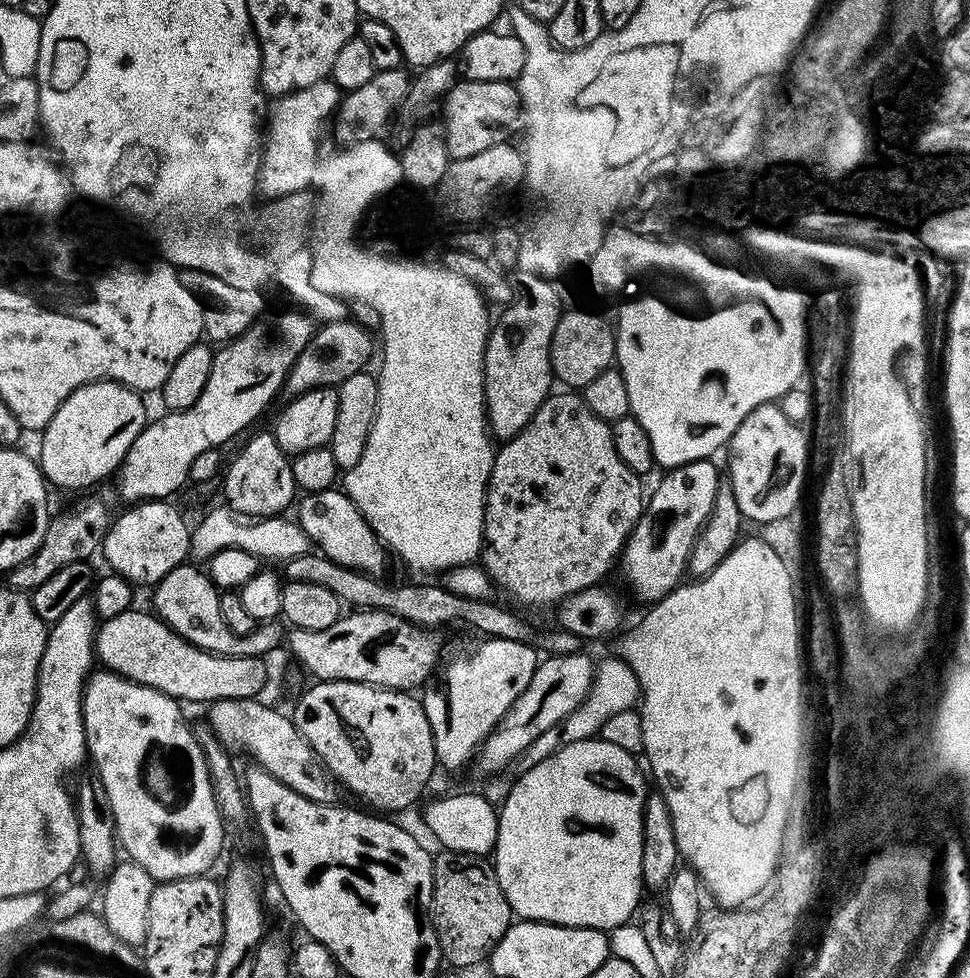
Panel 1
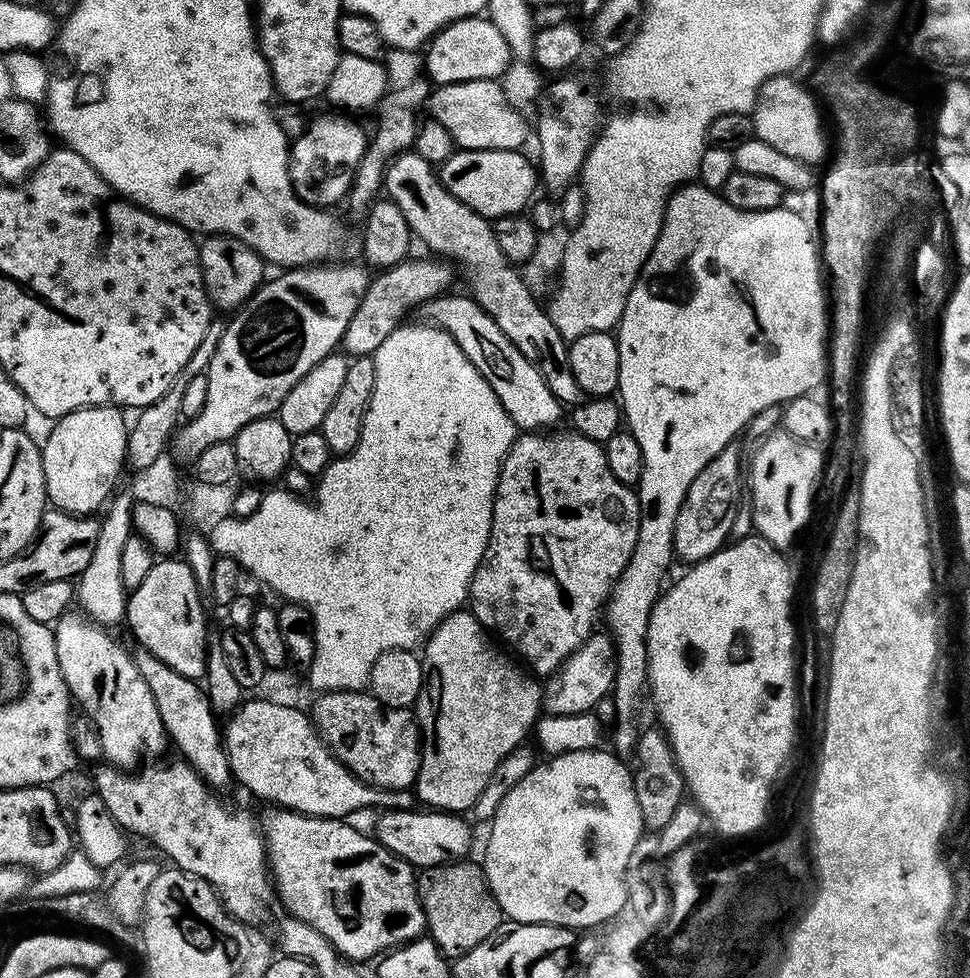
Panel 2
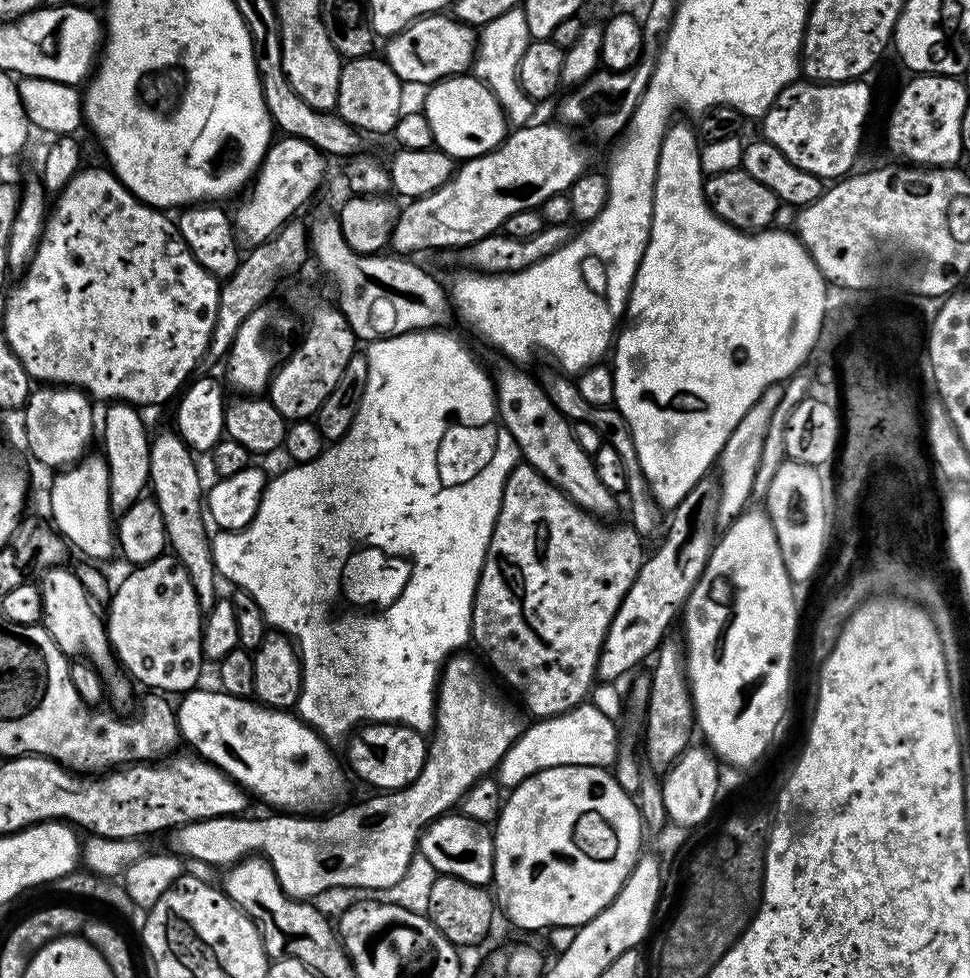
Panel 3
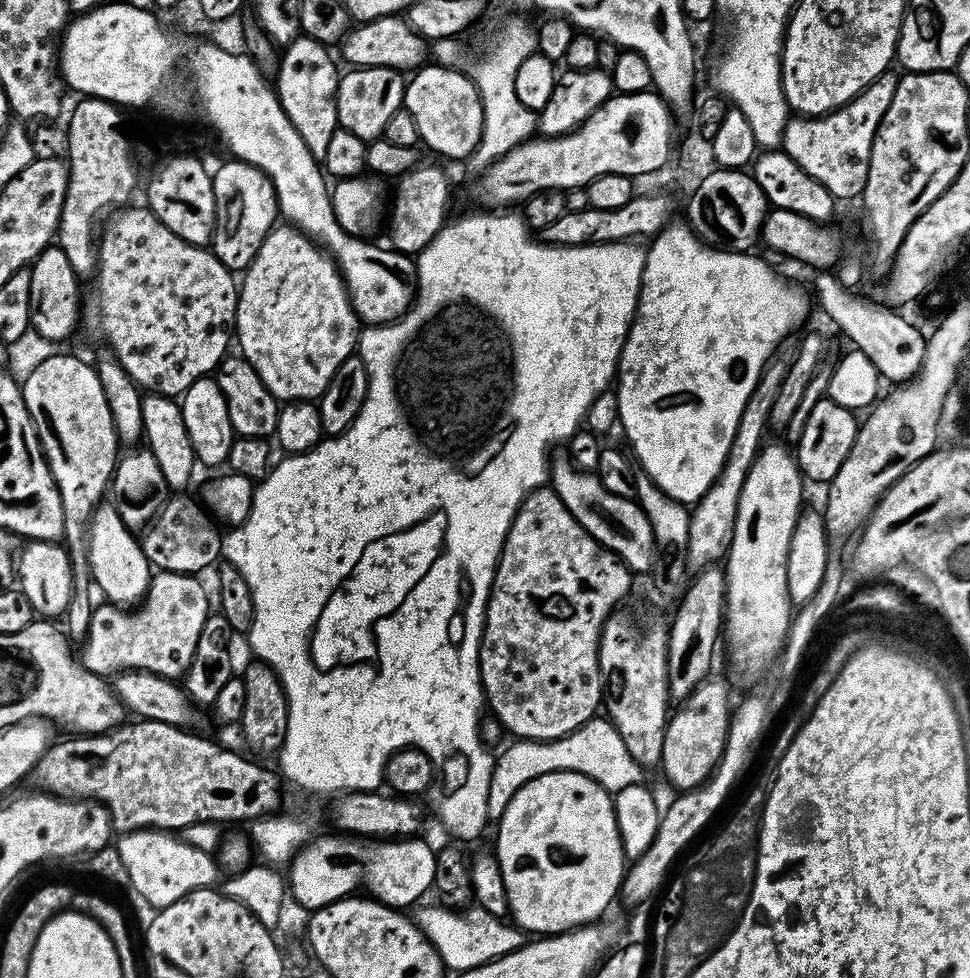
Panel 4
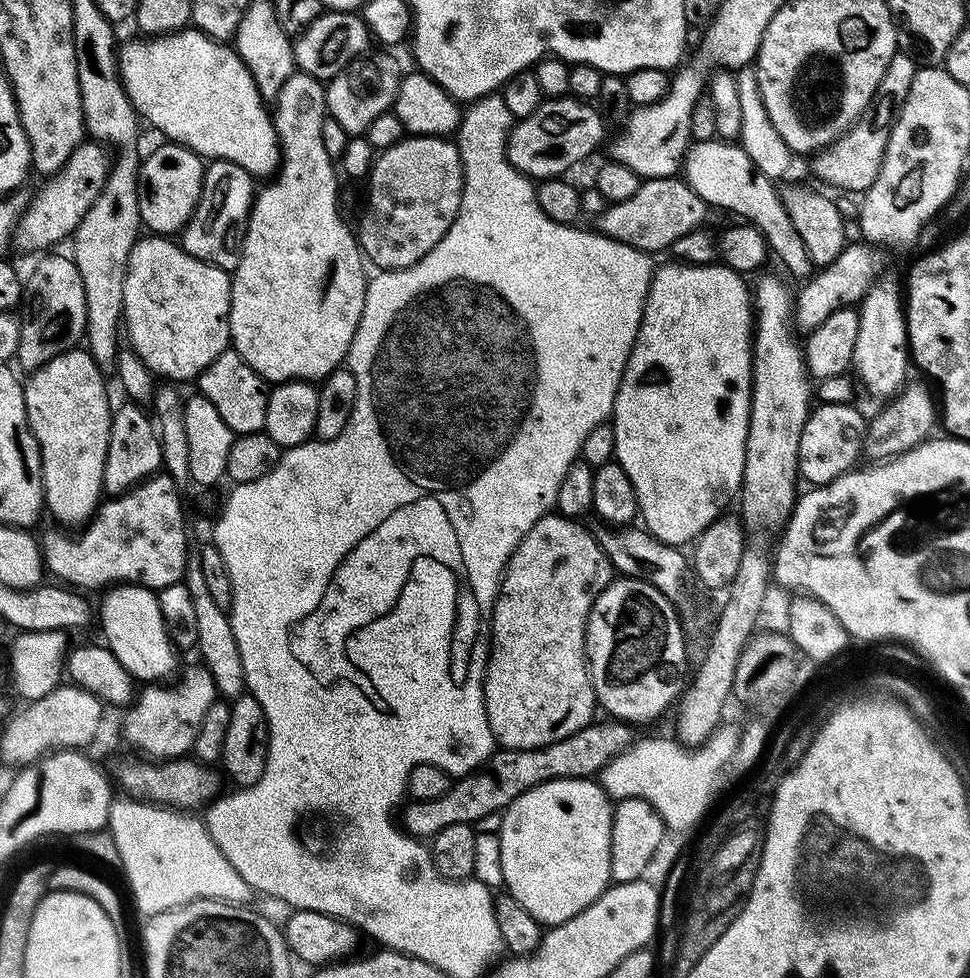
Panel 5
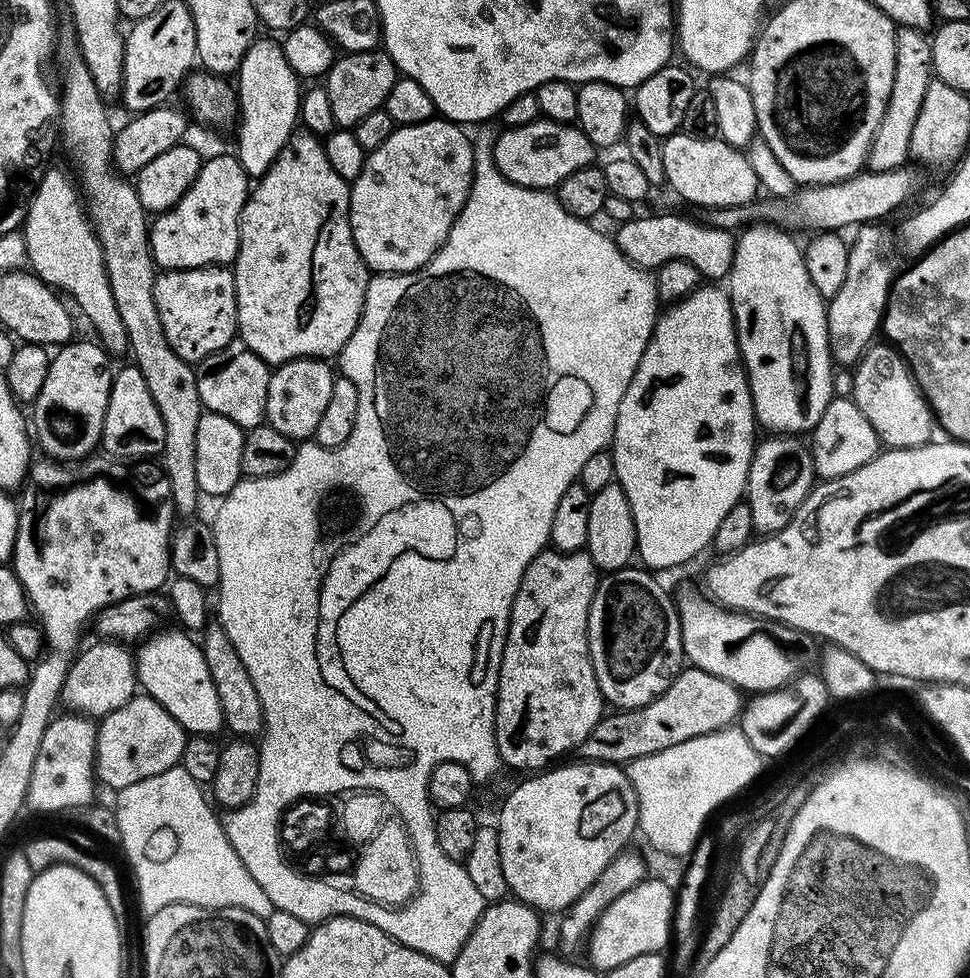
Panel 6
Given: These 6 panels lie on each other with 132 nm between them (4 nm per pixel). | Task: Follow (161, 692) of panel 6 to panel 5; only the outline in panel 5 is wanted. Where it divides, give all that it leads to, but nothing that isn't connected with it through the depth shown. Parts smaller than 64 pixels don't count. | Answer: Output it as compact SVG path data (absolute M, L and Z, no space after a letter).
M122 584L109 587L103 596L100 608L98 604L98 624L100 620L104 627L104 636L108 639L106 647L137 681L167 681L164 679L176 668L178 649L164 621L159 595L139 584Z

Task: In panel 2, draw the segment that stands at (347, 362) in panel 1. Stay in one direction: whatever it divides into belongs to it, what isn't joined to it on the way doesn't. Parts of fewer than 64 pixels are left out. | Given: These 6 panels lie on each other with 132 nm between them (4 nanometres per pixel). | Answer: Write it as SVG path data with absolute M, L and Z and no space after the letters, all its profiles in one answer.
M414 256L405 258L388 269L379 271L369 281L358 310L355 311L341 340L341 347L347 355L351 357L373 355L378 346L406 318L404 316L408 309L415 305L417 307L436 296L445 295L451 289L449 288L452 282L451 265L440 260L429 259L420 260Z

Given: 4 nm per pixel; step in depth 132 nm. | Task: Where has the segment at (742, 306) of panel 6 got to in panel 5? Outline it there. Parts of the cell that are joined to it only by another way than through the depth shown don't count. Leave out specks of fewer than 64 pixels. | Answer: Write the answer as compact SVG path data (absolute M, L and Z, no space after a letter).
M776 276L762 277L756 288L754 284L752 413L748 419L744 482L739 497L742 519L752 530L783 529L798 499L798 438L802 438L802 426L806 426L808 413L814 407L814 384L804 361L804 349L798 340L796 344L793 303L793 293L788 293L787 286Z

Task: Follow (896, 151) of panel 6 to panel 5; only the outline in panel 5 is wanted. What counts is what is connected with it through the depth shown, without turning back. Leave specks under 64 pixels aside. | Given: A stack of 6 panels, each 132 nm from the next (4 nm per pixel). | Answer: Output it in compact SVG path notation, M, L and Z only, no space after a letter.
M897 50L894 58L890 58L890 66L886 66L886 74L882 74L882 82L878 82L878 90L874 94L870 106L860 115L860 119L856 121L854 127L849 132L839 136L831 146L821 148L811 157L812 172L822 183L829 184L832 188L841 188L844 192L857 192L857 194L863 194L868 191L870 186L874 186L874 178L878 178L882 158L886 154L886 144L890 142L892 121L896 118L898 105L906 102L906 94L910 94L910 82L914 82L917 67L917 61L904 50Z

